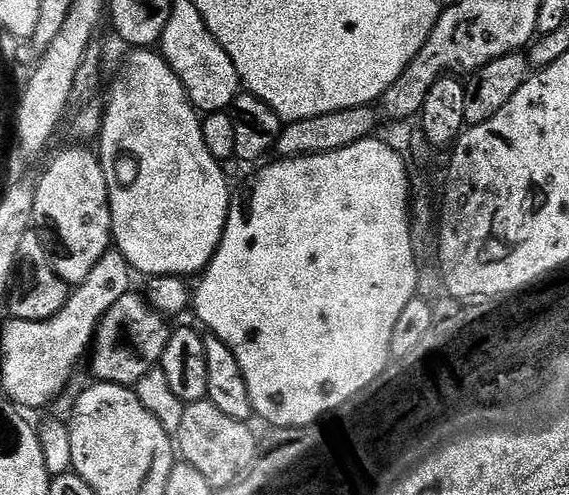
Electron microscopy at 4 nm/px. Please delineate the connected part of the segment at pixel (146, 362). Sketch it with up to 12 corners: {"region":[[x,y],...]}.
{"region":[[136,292],[97,327],[94,379],[136,387],[171,326]]}

